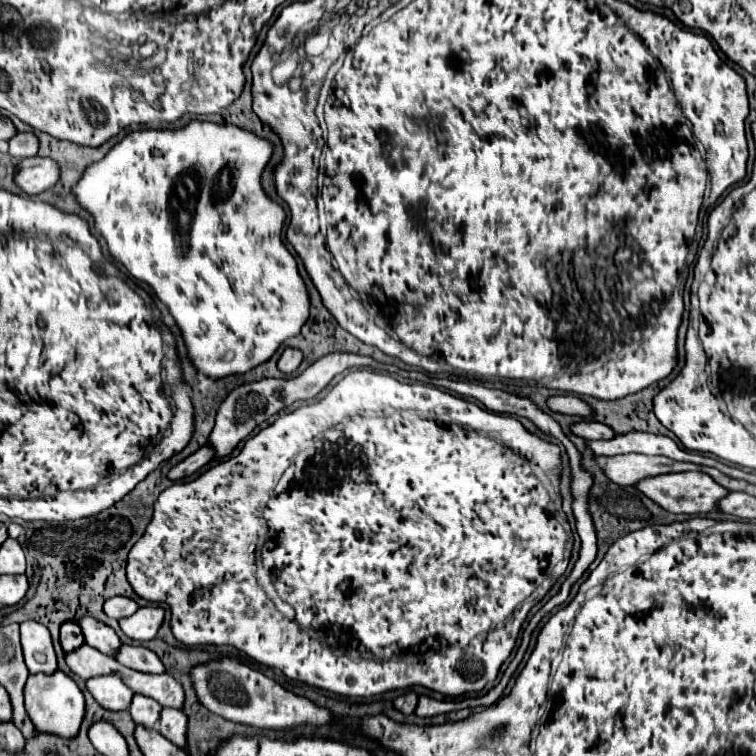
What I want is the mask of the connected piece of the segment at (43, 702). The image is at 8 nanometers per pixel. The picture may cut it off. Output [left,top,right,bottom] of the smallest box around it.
[25,671,85,739]

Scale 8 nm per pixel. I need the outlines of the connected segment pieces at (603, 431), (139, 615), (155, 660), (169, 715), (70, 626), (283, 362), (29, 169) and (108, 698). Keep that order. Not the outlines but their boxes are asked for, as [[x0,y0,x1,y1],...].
[[573,419,617,439],[119,607,165,641],[117,645,165,675],[159,709,187,749],[61,623,81,653],[279,347,301,373],[15,157,59,195],[87,675,135,711]]

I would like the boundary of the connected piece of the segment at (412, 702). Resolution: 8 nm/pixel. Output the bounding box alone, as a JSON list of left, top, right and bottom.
[393,691,417,715]

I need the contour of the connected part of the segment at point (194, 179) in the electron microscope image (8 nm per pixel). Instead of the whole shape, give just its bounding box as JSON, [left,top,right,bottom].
[73,121,309,377]

